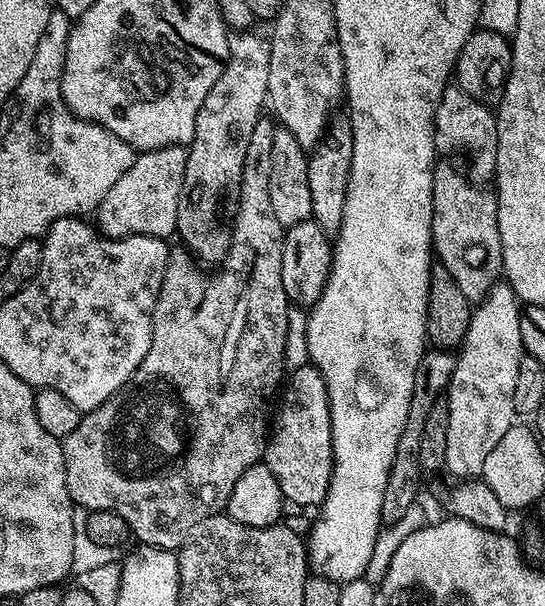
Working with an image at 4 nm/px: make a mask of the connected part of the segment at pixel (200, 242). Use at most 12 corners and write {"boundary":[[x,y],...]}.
{"boundary":[[228,40],[187,147],[176,234],[197,263],[228,257],[270,42]]}

